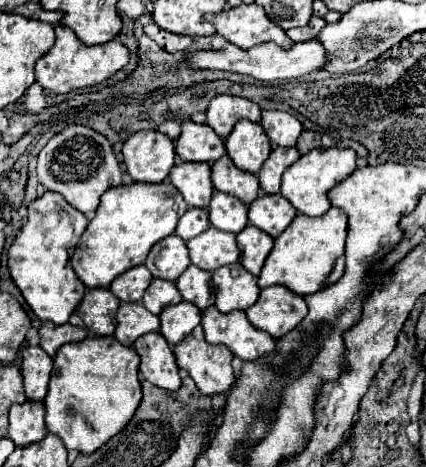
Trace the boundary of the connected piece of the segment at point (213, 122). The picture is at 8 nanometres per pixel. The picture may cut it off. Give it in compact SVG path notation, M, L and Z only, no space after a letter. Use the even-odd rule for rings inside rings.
M216 96L208 110L206 110L206 124L210 128L214 128L214 132L222 138L226 138L234 124L242 118L246 120L252 120L252 122L260 122L260 114L262 114L262 108L258 104L254 104L252 100L246 100L246 98L240 98L240 96Z

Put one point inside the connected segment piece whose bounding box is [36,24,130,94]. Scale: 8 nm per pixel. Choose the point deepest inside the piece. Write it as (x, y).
(68, 65)

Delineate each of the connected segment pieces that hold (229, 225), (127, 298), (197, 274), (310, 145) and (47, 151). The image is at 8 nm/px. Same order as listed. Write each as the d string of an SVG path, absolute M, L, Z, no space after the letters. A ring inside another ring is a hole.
M214 192L208 212L210 212L210 224L224 232L238 234L248 224L248 218L246 218L248 206L244 206L244 202L224 192Z
M140 264L136 268L130 268L128 272L120 274L110 284L110 290L122 302L138 302L138 300L142 300L150 282L152 282L152 274L148 272L148 268L144 264Z
M190 264L184 270L184 274L178 278L176 286L178 286L182 298L186 302L196 304L200 310L214 304L214 288L210 284L210 272L200 270L194 264Z
M304 130L300 134L300 138L298 138L298 144L296 144L296 148L302 154L306 154L306 152L318 148L318 146L322 146L322 134L320 132L314 132L314 130Z
M72 124L54 134L38 154L38 180L46 190L62 194L82 214L92 214L100 204L100 196L108 188L122 184L122 168L104 134Z

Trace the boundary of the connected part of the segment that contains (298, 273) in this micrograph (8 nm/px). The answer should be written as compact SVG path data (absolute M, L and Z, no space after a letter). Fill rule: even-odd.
M330 208L326 214L310 218L298 214L292 224L274 240L274 248L268 254L262 272L258 276L258 286L266 288L272 284L282 284L288 290L308 296L340 280L346 270L344 262L344 242L346 242L348 220L340 208Z

